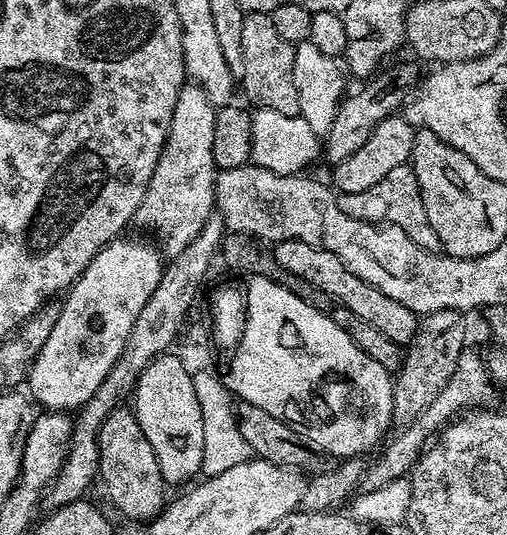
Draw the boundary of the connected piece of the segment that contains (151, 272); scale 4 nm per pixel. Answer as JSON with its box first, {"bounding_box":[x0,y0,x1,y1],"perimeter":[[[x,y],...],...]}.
{"bounding_box":[26,239,165,411],"perimeter":[[[116,239],[103,246],[89,267],[85,267],[83,274],[67,290],[67,302],[62,302],[56,326],[31,365],[26,384],[31,385],[30,396],[40,406],[43,404],[44,410],[77,411],[87,402],[93,391],[105,383],[105,375],[113,371],[121,351],[125,351],[129,331],[133,331],[133,323],[137,323],[137,315],[141,315],[141,307],[145,307],[145,303],[149,303],[149,295],[157,291],[157,283],[165,268],[164,258],[158,248],[154,244],[142,245],[139,241],[123,240]]]}

